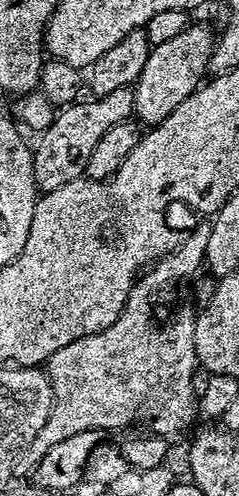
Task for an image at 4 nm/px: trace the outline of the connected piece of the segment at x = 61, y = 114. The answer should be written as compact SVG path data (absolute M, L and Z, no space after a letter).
M127 86L120 90L112 90L112 94L104 94L93 98L82 98L72 104L67 104L55 115L54 121L37 137L38 145L33 145L34 154L34 186L39 193L58 190L68 182L83 179L88 162L88 154L92 147L103 137L112 126L129 121L134 116L134 90Z

